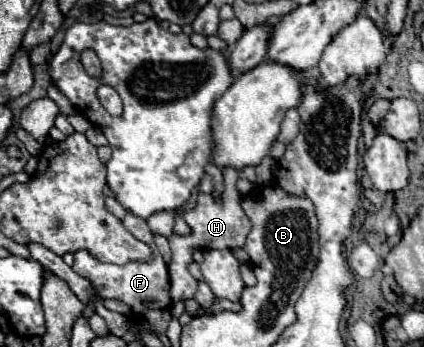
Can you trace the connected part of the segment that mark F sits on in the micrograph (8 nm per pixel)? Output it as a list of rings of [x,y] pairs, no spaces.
[[[128,213],[126,219],[124,219],[124,227],[138,241],[146,243],[152,249],[152,255],[154,255],[152,261],[148,261],[148,263],[144,263],[144,261],[128,261],[126,265],[110,265],[110,263],[94,261],[94,257],[90,257],[90,253],[78,251],[74,255],[72,269],[78,275],[94,281],[94,285],[98,287],[98,291],[102,293],[104,299],[120,299],[120,301],[128,303],[132,307],[130,319],[140,321],[148,309],[168,309],[170,307],[170,279],[168,279],[168,269],[166,269],[166,265],[162,261],[162,255],[160,255],[158,247],[154,245],[154,237],[152,237],[146,221],[142,221],[140,217],[134,217],[132,213]]]

